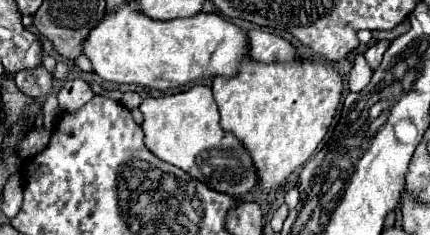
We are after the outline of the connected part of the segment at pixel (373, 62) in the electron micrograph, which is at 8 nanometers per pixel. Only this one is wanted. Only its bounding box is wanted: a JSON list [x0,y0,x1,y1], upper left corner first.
[364,40,390,70]

